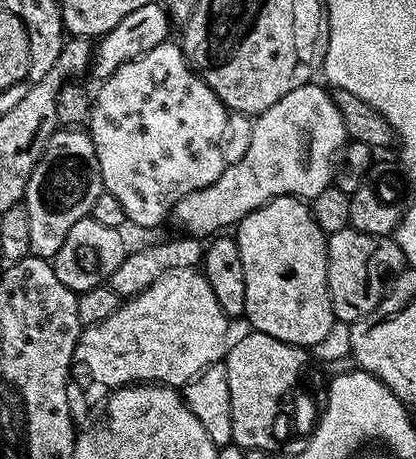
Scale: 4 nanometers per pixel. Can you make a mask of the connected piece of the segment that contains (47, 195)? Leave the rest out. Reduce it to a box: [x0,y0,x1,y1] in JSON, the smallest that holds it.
[24,128,103,260]

